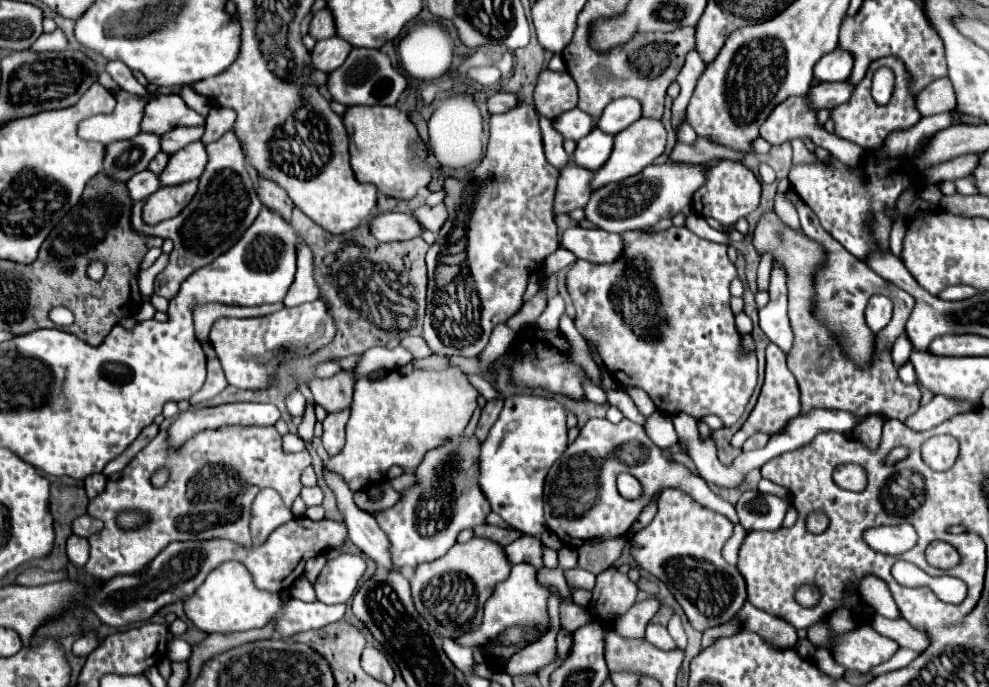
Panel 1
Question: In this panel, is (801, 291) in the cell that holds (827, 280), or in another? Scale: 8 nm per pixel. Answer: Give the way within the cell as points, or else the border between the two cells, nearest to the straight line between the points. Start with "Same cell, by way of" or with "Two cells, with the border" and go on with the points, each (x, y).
Two cells, with the border (823, 263), (823, 267), (818, 271), (815, 278), (816, 295), (812, 311), (834, 333), (834, 337), (838, 339), (844, 351), (851, 357)

